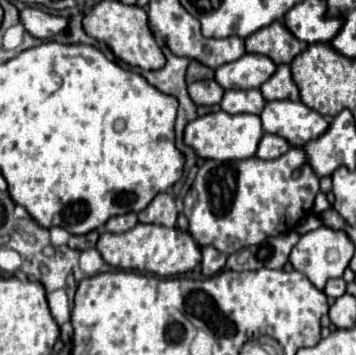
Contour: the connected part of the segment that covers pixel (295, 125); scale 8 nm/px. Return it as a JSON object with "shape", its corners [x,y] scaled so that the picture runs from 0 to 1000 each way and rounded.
{"shape":[[[815,282],[753,287],[730,321],[730,338],[742,372],[792,383],[826,417],[893,389],[921,361],[921,338],[888,310],[871,310],[848,287]]]}

